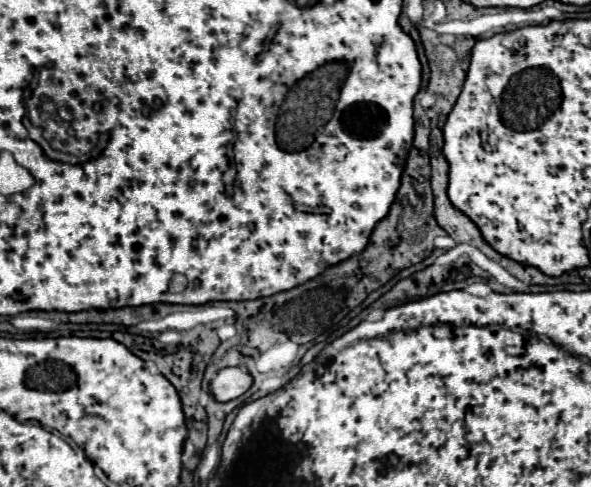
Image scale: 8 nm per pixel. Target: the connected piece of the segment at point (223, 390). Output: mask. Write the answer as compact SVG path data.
M225 367L211 381L211 391L217 401L241 397L253 385L253 377L243 367Z

